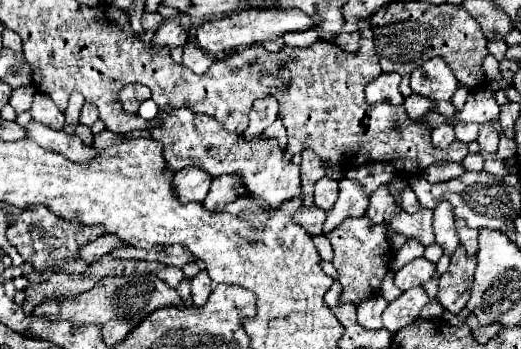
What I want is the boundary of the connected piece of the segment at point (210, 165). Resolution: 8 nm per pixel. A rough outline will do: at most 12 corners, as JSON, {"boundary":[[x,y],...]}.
{"boundary":[[189,109],[151,129],[173,171],[239,173],[271,207],[299,195],[277,139],[227,131]]}

